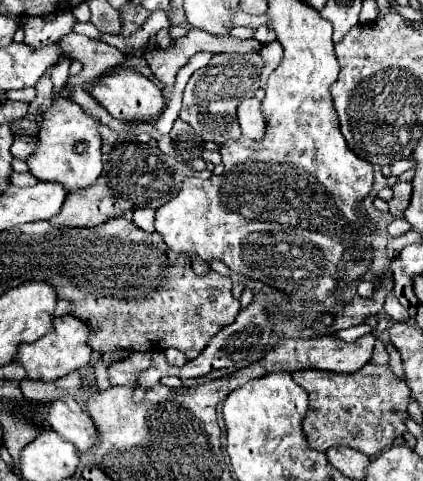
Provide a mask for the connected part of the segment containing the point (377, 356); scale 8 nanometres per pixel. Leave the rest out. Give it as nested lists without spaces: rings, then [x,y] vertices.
[[[376,339],[376,343],[374,346],[374,351],[372,356],[372,360],[370,362],[374,362],[374,364],[378,364],[378,366],[382,366],[382,364],[388,364],[389,361],[389,355],[386,351],[384,343]]]

